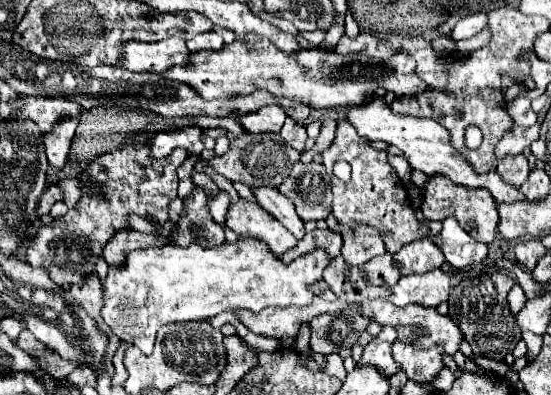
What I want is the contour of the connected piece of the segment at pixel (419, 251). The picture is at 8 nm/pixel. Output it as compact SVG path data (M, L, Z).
M421 238L417 242L411 242L409 246L403 246L397 254L393 254L393 262L401 270L401 274L423 274L429 270L435 270L443 264L441 250L429 240Z

